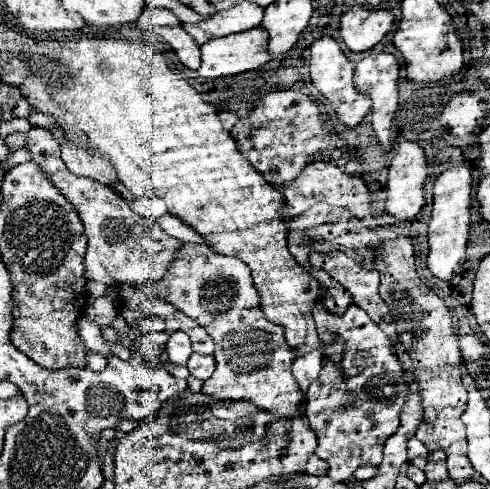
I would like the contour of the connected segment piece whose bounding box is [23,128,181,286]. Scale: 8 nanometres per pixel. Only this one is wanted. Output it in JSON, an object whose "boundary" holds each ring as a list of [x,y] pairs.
{"boundary":[[[31,128],[27,132],[27,140],[23,144],[31,152],[31,160],[37,162],[47,178],[51,178],[53,186],[61,190],[67,202],[73,204],[79,214],[85,236],[87,236],[87,252],[85,252],[85,276],[87,280],[99,280],[101,284],[145,284],[149,280],[159,280],[169,270],[171,262],[177,258],[179,240],[167,236],[157,222],[137,216],[129,204],[115,194],[109,186],[93,182],[91,178],[73,176],[59,152],[57,140],[45,128]]]}

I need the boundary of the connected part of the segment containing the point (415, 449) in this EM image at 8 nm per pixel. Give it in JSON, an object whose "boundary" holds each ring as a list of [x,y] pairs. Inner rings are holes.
{"boundary":[[[415,438],[409,440],[409,452],[407,452],[409,462],[413,462],[419,468],[423,468],[425,462],[427,462],[427,456],[429,456],[429,452],[425,450],[425,446],[419,440],[415,440]]]}

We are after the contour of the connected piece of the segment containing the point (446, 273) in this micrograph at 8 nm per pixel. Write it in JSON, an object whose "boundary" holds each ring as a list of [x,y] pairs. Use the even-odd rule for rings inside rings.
{"boundary":[[[455,166],[445,170],[433,184],[433,208],[429,220],[429,258],[427,266],[433,276],[443,282],[451,282],[451,278],[461,270],[465,262],[467,238],[469,238],[469,208],[471,208],[471,170],[467,166]]]}

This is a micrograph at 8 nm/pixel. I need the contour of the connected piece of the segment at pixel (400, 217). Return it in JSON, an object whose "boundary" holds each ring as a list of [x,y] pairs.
{"boundary":[[[403,140],[399,144],[399,150],[397,150],[395,158],[391,160],[391,166],[389,166],[385,212],[391,214],[397,222],[409,222],[409,220],[413,220],[419,214],[419,210],[423,208],[423,204],[425,204],[425,198],[423,198],[425,180],[427,180],[427,160],[425,160],[423,148],[417,146],[415,142]]]}

